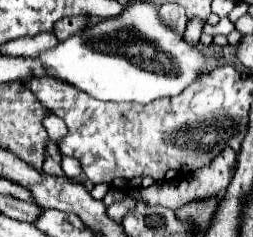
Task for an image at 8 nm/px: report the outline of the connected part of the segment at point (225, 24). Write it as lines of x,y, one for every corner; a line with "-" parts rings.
228,17
221,18
219,23
216,25
210,25
206,23
203,28
204,33
209,34
213,37
219,34
227,36
233,30
235,30
235,25
229,20

